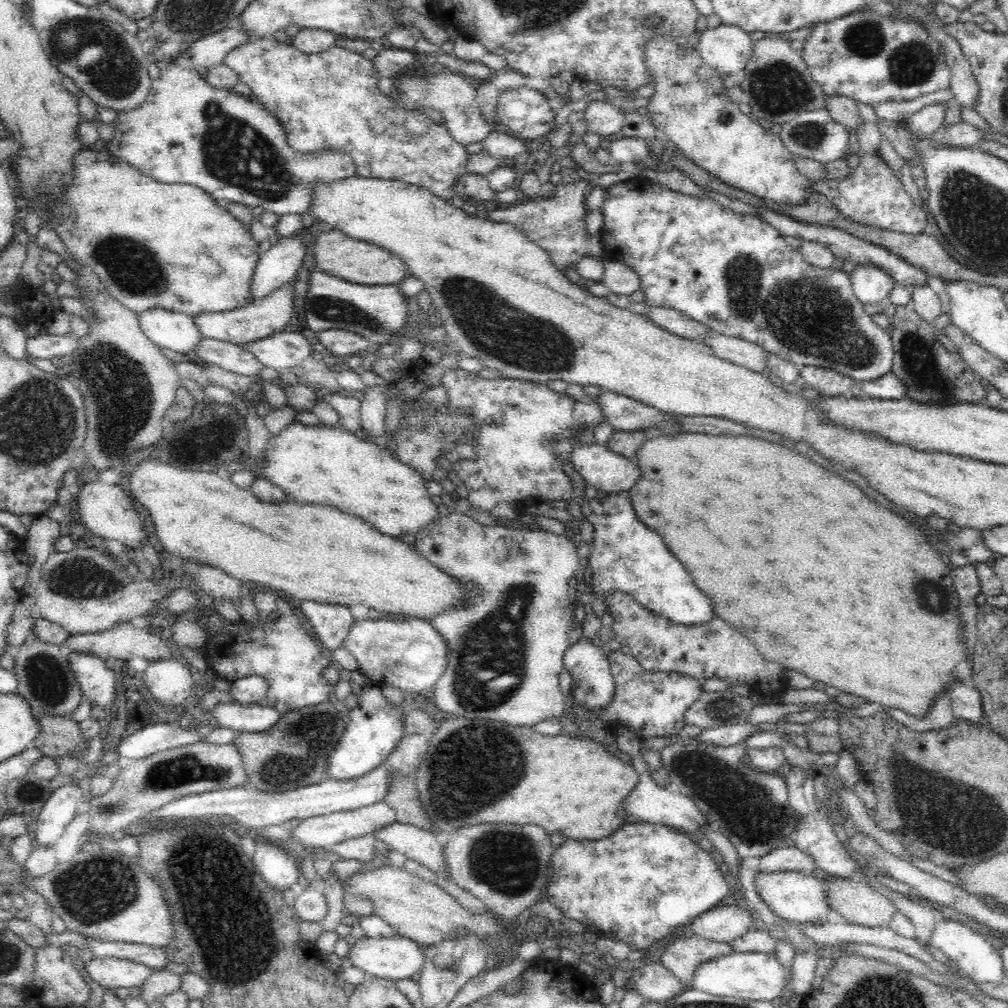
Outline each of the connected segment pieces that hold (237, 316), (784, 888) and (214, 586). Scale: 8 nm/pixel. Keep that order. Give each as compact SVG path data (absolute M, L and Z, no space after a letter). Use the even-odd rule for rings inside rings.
M284 283L270 296L262 297L250 305L224 312L194 314L192 319L198 327L196 331L200 331L202 337L234 344L246 344L282 331L290 320L290 314L292 314L292 286L290 283Z
M798 871L757 872L755 876L757 892L762 901L769 906L780 919L796 924L826 924L829 920L830 905L826 885L820 874L806 875Z
M185 561L184 574L194 576L196 587L204 590L213 600L227 601L235 606L237 612L241 605L242 588L246 584L250 585L248 581L233 578L218 568L209 568L194 562Z

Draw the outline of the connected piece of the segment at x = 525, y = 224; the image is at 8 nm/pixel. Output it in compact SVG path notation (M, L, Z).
M584 180L567 184L559 183L552 198L519 199L516 201L516 206L496 208L481 213L488 220L512 224L528 240L548 251L556 269L567 276L572 270L572 264L575 264L582 256L606 257L600 236L590 236L585 228L585 217L588 211L585 196L589 187Z

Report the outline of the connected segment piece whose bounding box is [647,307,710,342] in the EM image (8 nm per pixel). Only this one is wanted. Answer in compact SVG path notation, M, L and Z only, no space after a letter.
M647 307L647 317L660 328L675 335L702 341L709 335L708 326L666 307Z

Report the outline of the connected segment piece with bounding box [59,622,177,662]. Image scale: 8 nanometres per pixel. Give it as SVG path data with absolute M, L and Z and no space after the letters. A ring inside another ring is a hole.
M131 622L120 623L112 628L97 633L70 634L63 644L59 646L70 649L70 652L94 655L104 660L109 657L115 660L132 660L132 658L142 657L147 661L158 660L158 658L169 658L177 655L175 647L168 647L153 629L138 629Z

